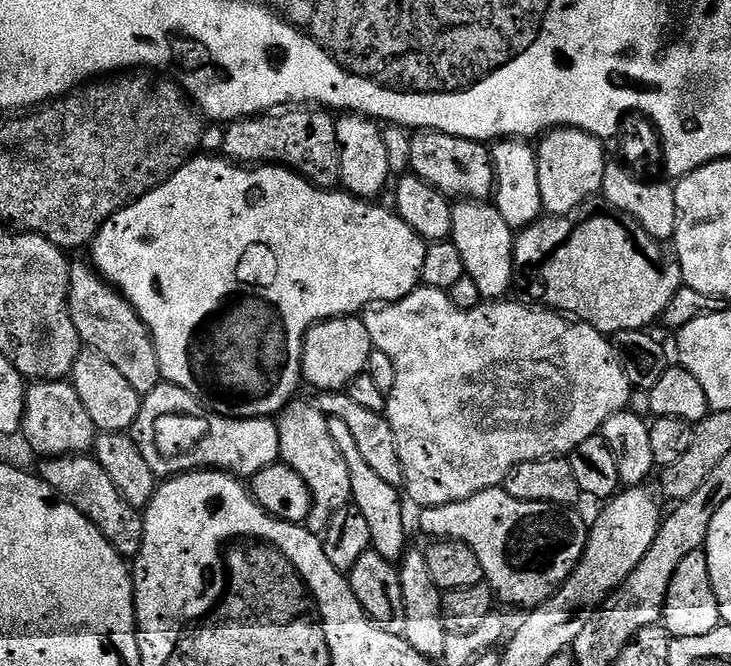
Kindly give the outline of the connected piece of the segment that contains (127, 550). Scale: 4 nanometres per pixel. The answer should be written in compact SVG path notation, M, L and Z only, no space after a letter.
M56 454L38 468L39 475L63 499L82 514L86 514L98 526L100 533L118 549L121 554L135 554L144 536L144 517L137 505L131 504L114 486L114 478L96 461L92 454Z

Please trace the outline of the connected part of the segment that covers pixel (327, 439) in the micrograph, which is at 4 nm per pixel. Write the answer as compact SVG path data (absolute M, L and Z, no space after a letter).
M296 400L293 404L288 404L284 408L284 413L278 416L280 426L280 454L283 463L291 465L294 470L298 470L308 483L308 489L312 492L312 498L317 509L331 509L337 503L339 496L347 497L350 493L350 470L346 466L346 458L342 450L334 442L330 434L328 425L329 417L323 407L315 408L312 404L307 404L304 400Z

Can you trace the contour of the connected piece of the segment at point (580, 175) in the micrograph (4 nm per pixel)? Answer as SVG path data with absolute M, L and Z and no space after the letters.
M556 126L553 132L546 132L539 137L540 144L536 148L540 203L545 209L564 208L579 194L580 188L603 177L606 144L599 136L580 126Z

